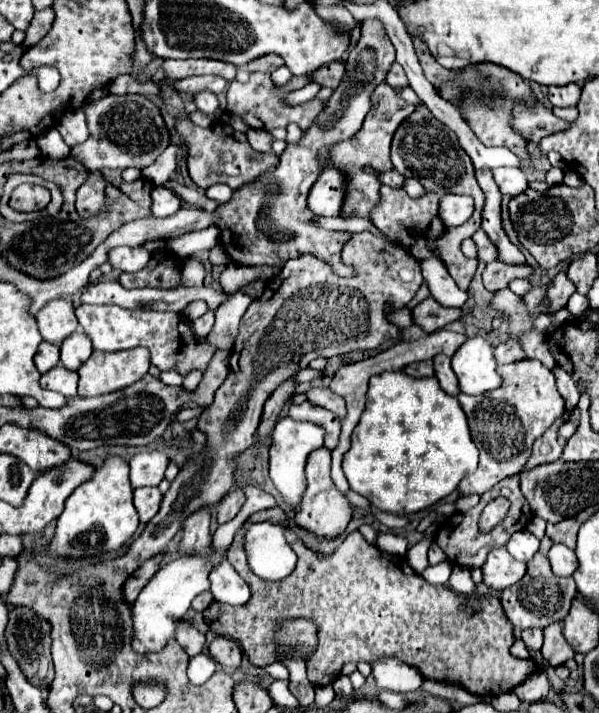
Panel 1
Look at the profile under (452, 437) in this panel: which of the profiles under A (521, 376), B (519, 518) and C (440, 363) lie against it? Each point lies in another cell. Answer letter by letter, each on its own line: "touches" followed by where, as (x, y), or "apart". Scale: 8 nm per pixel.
A: touches (470, 437)
B: apart
C: touches (442, 388)

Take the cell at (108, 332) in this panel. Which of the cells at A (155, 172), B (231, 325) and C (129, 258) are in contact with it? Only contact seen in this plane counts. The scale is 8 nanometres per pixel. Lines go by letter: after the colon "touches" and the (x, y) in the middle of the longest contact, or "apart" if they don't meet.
A: apart
B: touches (209, 343)
C: apart

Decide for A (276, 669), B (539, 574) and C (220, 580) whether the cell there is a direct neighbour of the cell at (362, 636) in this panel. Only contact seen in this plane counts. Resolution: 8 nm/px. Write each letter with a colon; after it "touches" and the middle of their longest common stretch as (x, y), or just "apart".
A: touches (269, 664)
B: touches (504, 611)
C: touches (242, 579)

